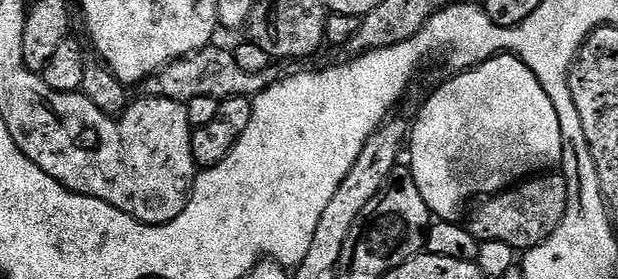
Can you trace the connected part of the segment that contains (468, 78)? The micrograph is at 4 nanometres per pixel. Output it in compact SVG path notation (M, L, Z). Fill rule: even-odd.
M498 54L477 68L453 74L425 100L417 121L412 121L407 137L407 171L413 177L423 202L438 221L453 222L468 200L488 198L520 184L522 180L560 169L563 158L563 130L559 130L559 114L547 98L547 90L539 86L539 78L518 56Z

